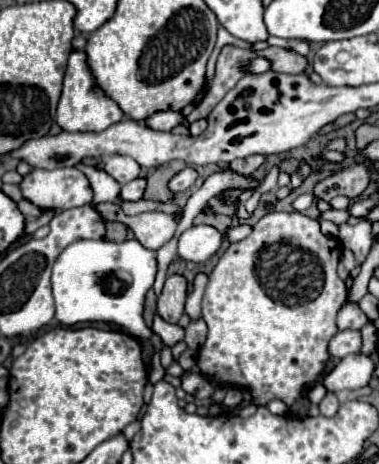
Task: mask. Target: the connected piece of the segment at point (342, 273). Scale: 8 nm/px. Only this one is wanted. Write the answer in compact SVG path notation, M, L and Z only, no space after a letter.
M344 248L344 250L342 250L342 256L340 256L340 262L338 262L338 276L340 276L342 280L346 280L348 274L350 274L350 270L356 268L356 266L358 266L358 260L356 260L354 252L348 250L348 248Z

